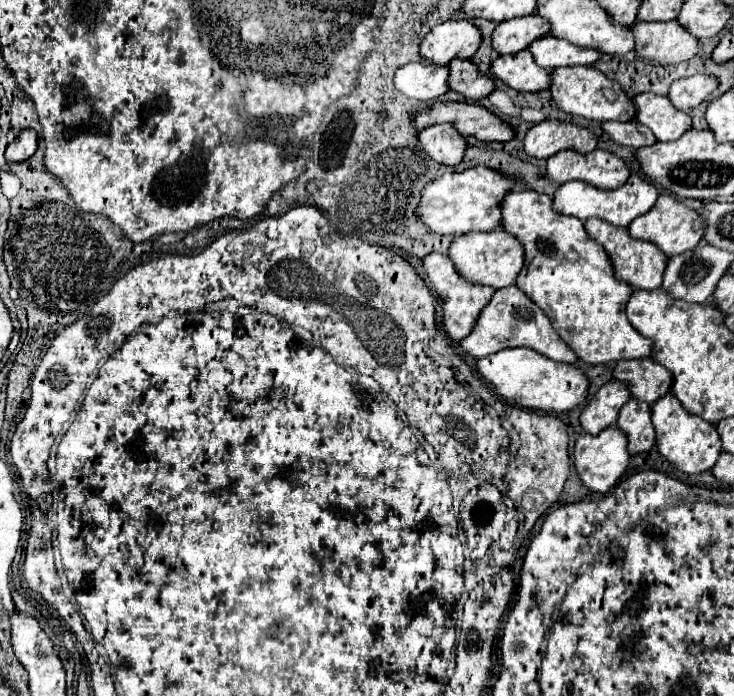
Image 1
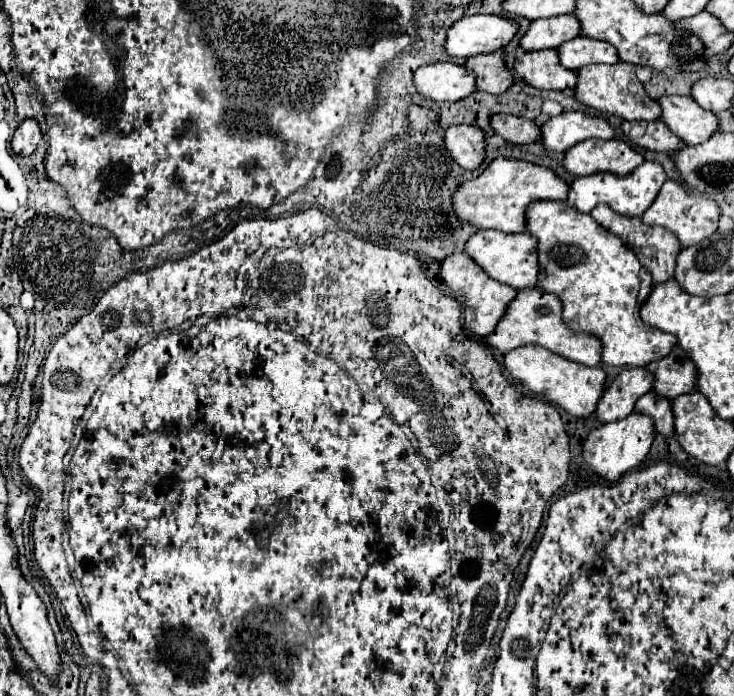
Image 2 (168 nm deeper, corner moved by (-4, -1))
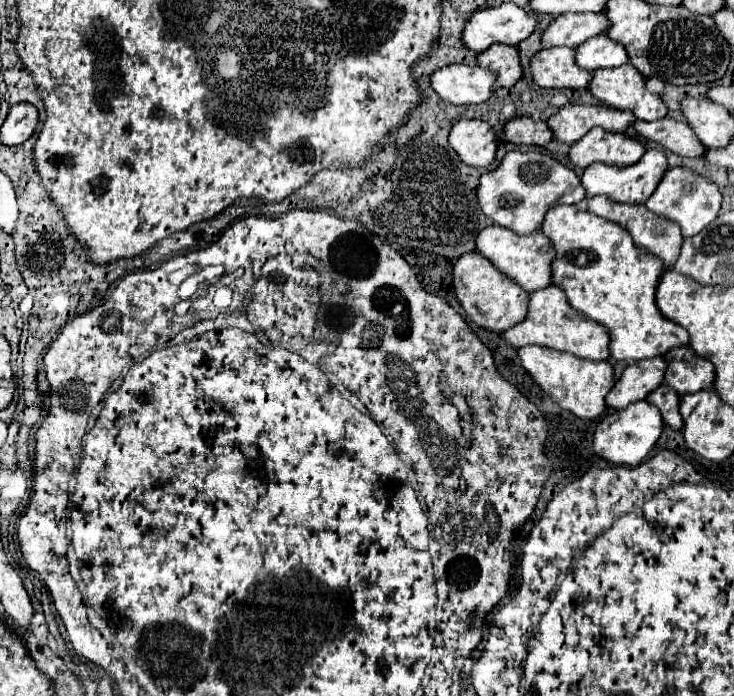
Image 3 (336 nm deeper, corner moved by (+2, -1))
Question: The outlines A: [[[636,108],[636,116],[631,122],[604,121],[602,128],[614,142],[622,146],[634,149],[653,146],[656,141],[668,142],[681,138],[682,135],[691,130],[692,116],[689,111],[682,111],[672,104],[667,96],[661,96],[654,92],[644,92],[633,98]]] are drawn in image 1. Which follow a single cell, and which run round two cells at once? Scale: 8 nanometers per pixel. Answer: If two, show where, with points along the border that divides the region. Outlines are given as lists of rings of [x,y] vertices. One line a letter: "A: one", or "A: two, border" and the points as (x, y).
A: two, border (634, 119), (642, 123), (657, 140)

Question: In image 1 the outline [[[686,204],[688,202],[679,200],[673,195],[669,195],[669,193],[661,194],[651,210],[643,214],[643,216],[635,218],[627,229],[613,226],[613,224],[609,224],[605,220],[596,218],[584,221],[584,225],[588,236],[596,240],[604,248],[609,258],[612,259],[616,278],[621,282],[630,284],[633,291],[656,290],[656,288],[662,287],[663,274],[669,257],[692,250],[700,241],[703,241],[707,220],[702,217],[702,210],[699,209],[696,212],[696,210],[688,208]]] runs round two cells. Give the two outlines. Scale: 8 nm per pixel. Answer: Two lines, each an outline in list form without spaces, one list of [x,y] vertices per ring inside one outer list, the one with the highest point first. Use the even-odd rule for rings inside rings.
[[[669,193],[661,194],[651,210],[635,218],[627,229],[632,237],[656,244],[656,247],[668,257],[692,250],[700,241],[703,241],[707,220],[702,217],[702,210],[699,209],[696,212],[686,204],[688,202],[679,200]]]
[[[591,218],[584,221],[584,225],[588,236],[596,240],[612,259],[615,276],[621,282],[630,284],[633,291],[656,290],[662,287],[663,274],[669,257],[656,247],[656,244],[638,240],[630,235],[628,229],[613,226],[605,220]]]

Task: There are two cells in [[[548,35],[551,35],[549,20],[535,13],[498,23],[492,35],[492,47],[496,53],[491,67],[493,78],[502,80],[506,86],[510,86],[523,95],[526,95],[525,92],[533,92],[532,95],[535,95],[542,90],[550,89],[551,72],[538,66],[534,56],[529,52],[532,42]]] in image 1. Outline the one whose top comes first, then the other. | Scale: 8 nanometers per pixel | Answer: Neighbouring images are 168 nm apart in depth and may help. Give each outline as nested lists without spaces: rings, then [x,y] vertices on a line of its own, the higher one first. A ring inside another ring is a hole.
[[[534,13],[498,23],[492,35],[492,47],[496,55],[516,54],[548,35],[551,35],[549,20]]]
[[[529,49],[516,54],[496,55],[492,60],[491,72],[493,78],[502,80],[506,86],[523,95],[526,95],[525,92],[535,95],[550,89],[552,85],[551,72],[536,64]]]

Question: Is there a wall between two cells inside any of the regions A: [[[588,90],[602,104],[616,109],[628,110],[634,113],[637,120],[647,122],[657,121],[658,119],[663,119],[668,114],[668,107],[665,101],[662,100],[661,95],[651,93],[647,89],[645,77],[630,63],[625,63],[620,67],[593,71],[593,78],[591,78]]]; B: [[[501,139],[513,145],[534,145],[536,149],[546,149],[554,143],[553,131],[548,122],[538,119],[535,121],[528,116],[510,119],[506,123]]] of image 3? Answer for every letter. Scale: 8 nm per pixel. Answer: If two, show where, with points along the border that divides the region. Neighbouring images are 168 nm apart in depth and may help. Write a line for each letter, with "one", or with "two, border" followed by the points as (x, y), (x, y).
A: one
B: one

